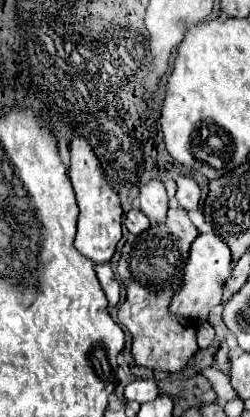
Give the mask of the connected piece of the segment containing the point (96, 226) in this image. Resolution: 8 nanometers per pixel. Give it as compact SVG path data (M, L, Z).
M74 135L70 141L70 183L76 193L76 203L80 209L78 215L78 235L76 249L92 259L94 263L108 263L116 251L116 243L122 237L122 207L116 189L108 183L106 173L90 145L90 141L82 135Z

